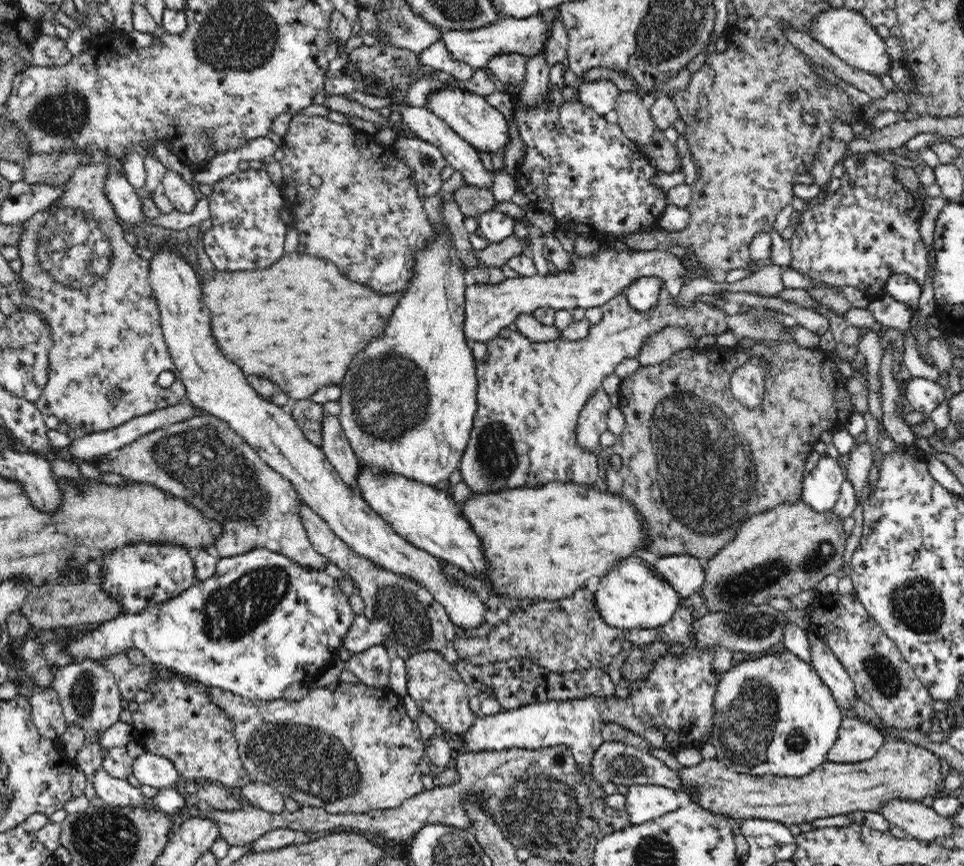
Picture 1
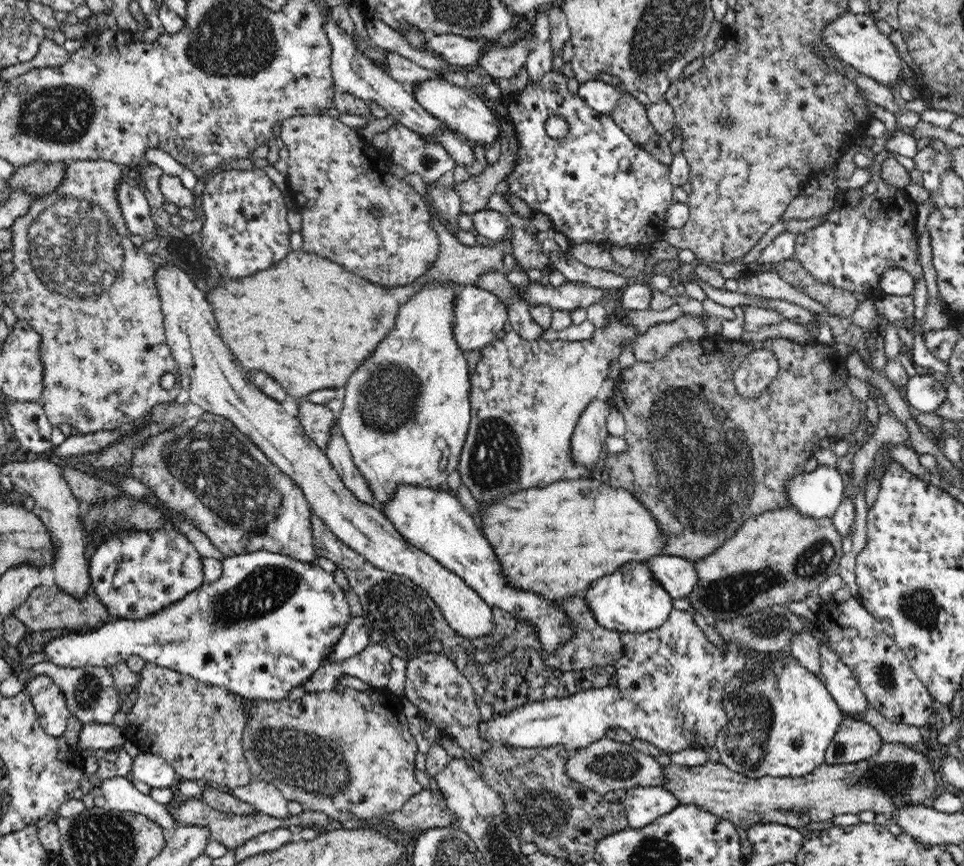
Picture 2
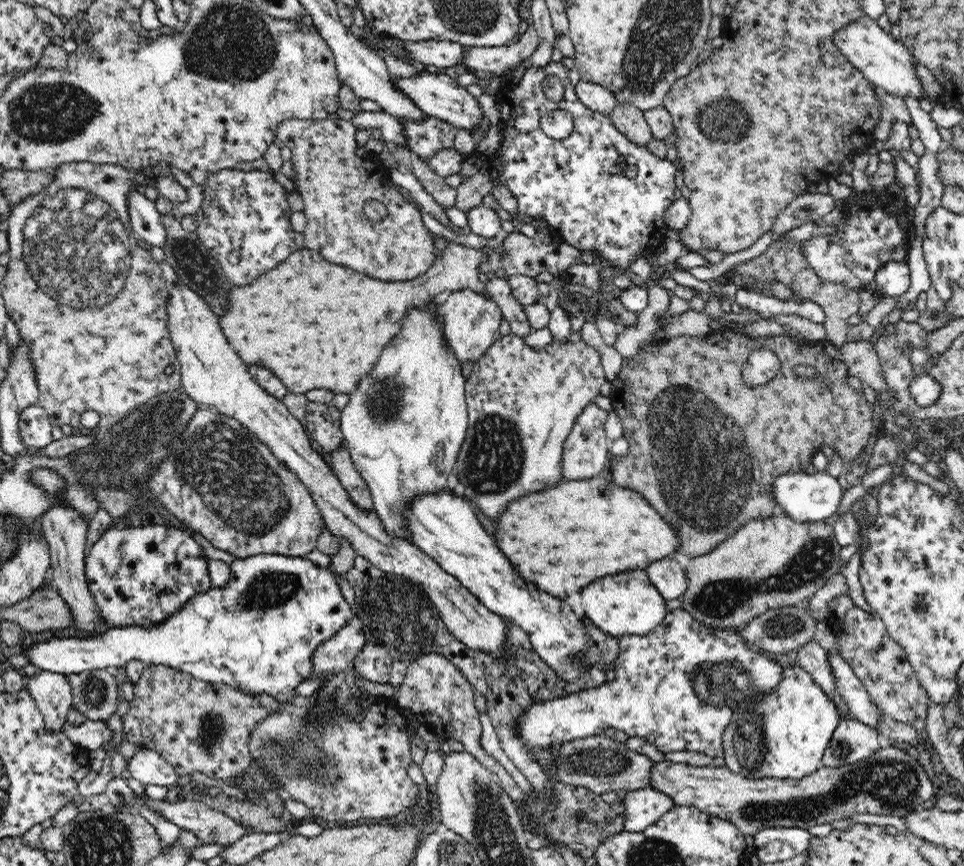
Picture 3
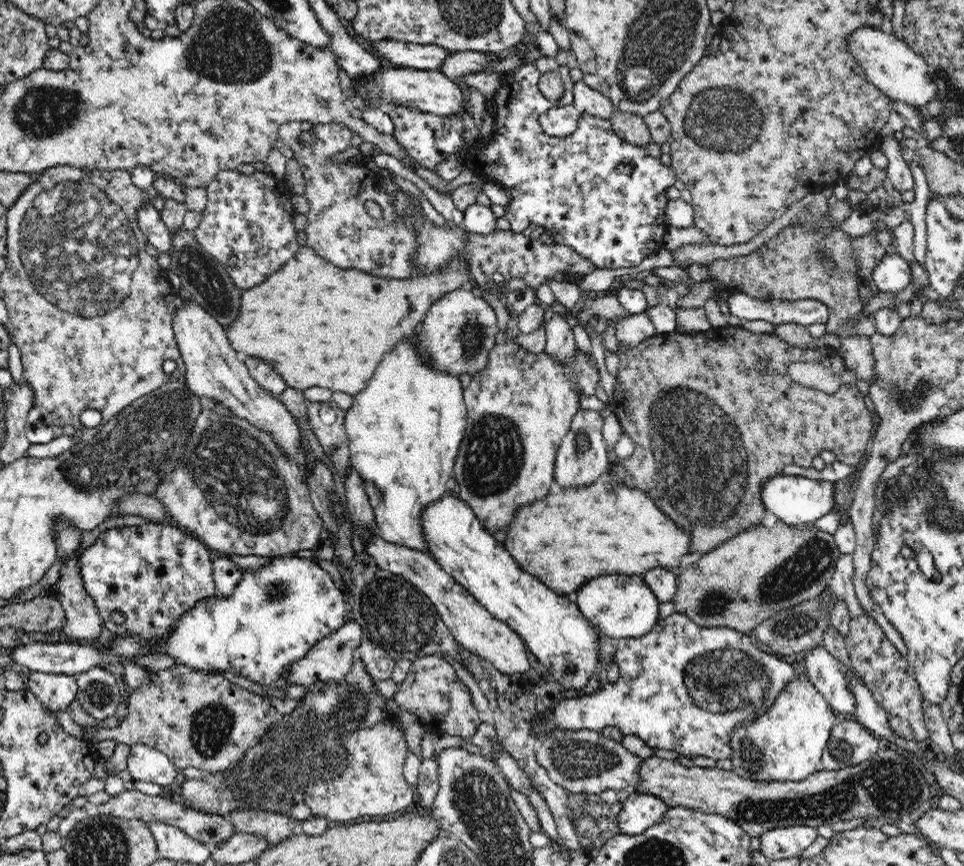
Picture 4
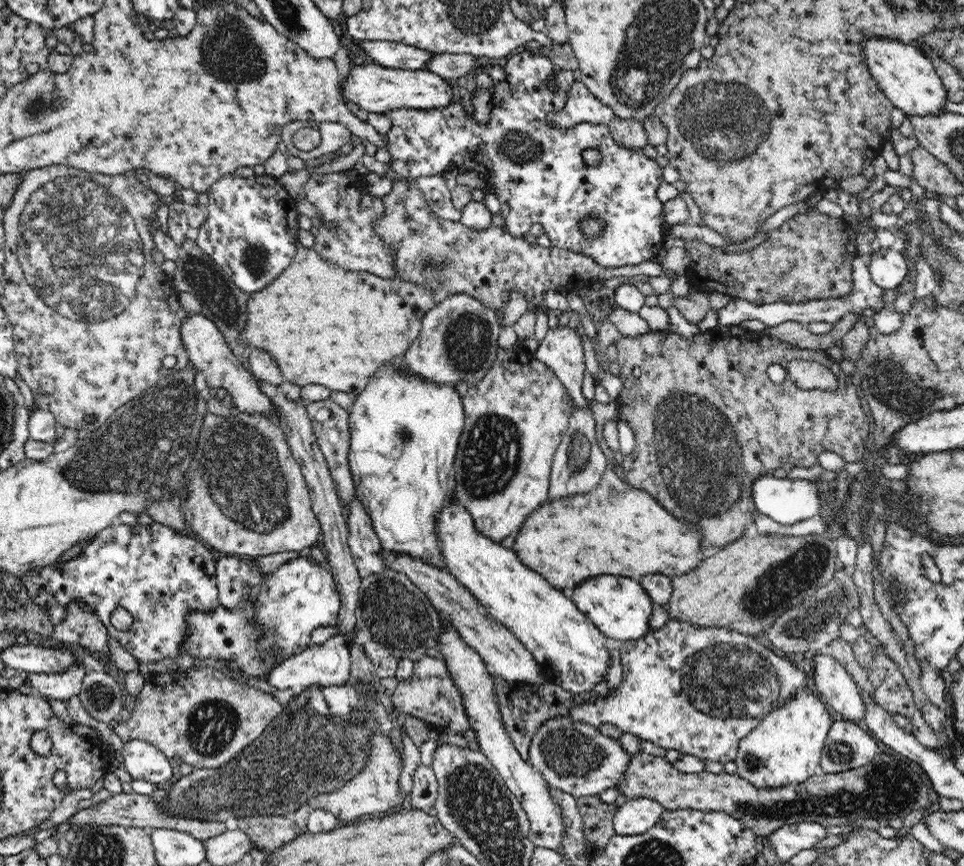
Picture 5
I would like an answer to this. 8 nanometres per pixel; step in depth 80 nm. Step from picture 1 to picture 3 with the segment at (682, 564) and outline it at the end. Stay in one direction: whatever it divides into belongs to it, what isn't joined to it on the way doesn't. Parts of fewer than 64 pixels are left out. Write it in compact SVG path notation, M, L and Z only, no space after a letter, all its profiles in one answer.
M656 560L646 569L648 579L664 597L664 600L679 599L688 589L685 572L676 560Z

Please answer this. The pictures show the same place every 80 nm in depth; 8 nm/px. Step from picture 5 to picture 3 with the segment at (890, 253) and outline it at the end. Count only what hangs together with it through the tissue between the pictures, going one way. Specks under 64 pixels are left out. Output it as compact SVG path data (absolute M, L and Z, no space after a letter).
M890 260L875 274L876 290L881 296L902 296L911 285L911 272L906 262Z

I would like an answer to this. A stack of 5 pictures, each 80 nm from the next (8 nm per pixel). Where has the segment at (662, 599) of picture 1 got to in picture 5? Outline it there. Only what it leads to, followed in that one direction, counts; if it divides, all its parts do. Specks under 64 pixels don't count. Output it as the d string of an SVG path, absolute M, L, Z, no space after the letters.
M614 575L591 577L574 589L571 599L605 637L629 641L649 632L648 621L652 614L652 600L637 580Z

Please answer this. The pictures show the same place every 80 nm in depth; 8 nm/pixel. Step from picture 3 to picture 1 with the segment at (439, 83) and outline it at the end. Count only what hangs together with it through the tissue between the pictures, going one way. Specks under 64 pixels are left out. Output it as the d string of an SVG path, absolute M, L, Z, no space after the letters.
M448 85L434 89L429 93L424 107L446 122L454 132L457 132L479 151L493 153L499 150L501 152L502 146L510 140L506 118L496 108L492 108L484 97L475 92Z

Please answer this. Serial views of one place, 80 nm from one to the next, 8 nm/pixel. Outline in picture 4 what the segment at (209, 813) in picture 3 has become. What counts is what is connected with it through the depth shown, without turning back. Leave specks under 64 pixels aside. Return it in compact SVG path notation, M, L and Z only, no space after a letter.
M125 791L117 796L111 797L108 802L91 808L91 814L128 821L136 819L148 824L148 826L155 822L166 823L183 830L194 840L202 842L207 846L210 846L213 842L222 842L222 840L230 838L235 832L234 828L228 823L228 820L222 815L202 813L202 811L196 811L196 809L192 809L192 807L176 804L161 795L149 796L137 791Z

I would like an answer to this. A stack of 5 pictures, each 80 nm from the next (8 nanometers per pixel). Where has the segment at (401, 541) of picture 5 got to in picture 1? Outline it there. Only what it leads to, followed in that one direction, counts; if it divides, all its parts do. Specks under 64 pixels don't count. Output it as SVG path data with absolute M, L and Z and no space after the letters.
M444 226L443 235L436 234L435 241L420 254L416 255L415 275L408 285L408 288L403 291L399 303L395 306L392 314L392 320L384 329L384 334L374 340L364 352L356 354L356 360L352 360L348 376L344 377L341 382L342 390L339 398L341 404L341 413L339 414L340 424L344 429L344 434L356 455L356 460L361 468L370 469L376 475L400 475L407 479L416 481L417 483L426 483L436 486L442 480L448 480L448 477L456 467L459 466L464 448L468 444L470 432L472 430L472 422L476 414L476 362L472 357L472 348L464 341L464 292L469 278L464 274L464 269L460 267L460 259L457 255L457 248L453 243L450 233Z

